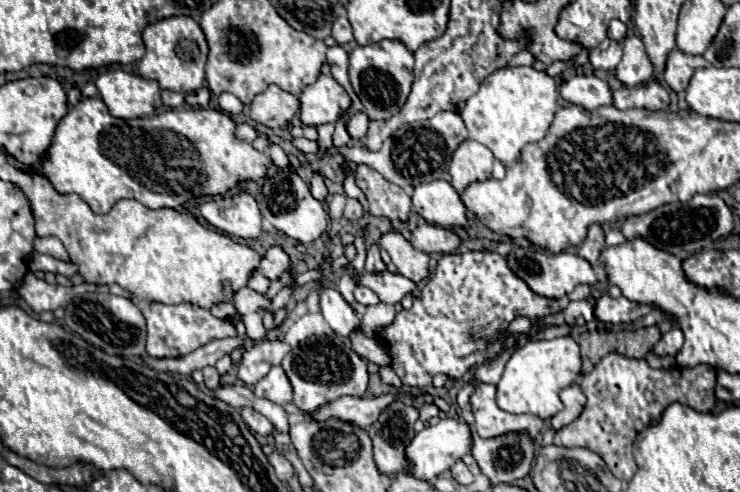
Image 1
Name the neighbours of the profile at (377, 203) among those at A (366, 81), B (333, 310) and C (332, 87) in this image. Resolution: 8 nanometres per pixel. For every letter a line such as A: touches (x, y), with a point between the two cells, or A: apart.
A: apart
B: apart
C: apart

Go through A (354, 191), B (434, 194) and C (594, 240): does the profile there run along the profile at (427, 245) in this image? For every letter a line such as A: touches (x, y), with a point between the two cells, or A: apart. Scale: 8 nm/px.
A: apart
B: touches (439, 225)
C: apart

